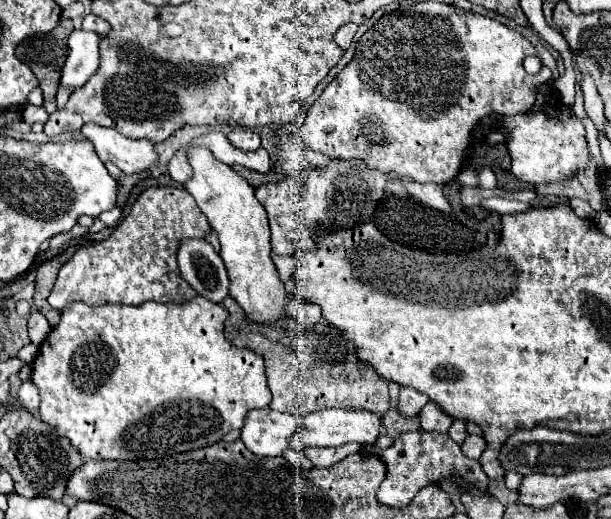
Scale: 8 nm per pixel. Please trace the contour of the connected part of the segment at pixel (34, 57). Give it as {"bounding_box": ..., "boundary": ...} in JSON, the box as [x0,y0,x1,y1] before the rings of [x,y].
{"bounding_box":[16,18,74,99],"boundary":[[[61,18],[56,29],[50,33],[34,35],[24,39],[16,47],[16,55],[22,63],[30,67],[30,71],[40,81],[40,87],[44,91],[44,99],[54,99],[58,91],[58,79],[60,79],[60,67],[64,65],[68,55],[66,37],[74,31],[70,19]]]}

